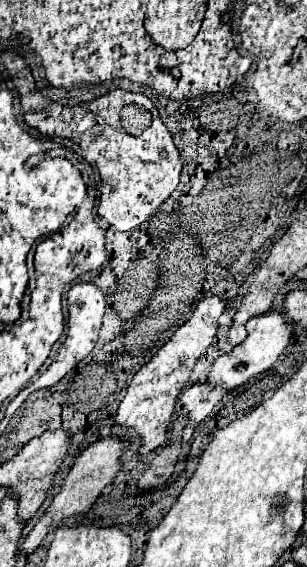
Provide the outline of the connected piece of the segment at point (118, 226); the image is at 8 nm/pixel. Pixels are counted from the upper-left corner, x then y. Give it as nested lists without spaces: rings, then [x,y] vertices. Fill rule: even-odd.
[[[113,90],[93,102],[81,106],[61,106],[57,102],[21,102],[25,124],[39,130],[43,136],[67,138],[71,140],[72,149],[80,158],[91,160],[101,176],[99,188],[99,216],[109,222],[119,232],[139,228],[159,206],[171,196],[179,184],[183,170],[183,160],[177,146],[161,122],[155,104],[135,92]],[[129,104],[139,104],[153,114],[151,128],[143,130],[139,136],[125,132],[121,124],[121,110]]]

